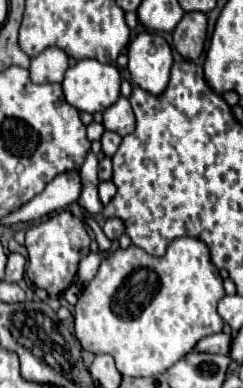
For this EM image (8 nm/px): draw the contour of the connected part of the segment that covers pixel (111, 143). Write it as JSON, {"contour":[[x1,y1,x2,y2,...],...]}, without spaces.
{"contour":[[105,130,105,132,103,132,103,136,101,136,101,146,103,146,105,156,111,158,111,156,117,152,119,144,121,144,121,136,119,136,117,132,111,132,111,130]]}

